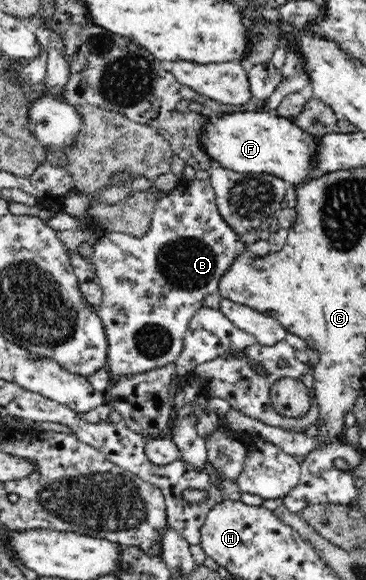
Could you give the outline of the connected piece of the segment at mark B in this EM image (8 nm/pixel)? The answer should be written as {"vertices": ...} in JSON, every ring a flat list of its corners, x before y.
{"vertices":[[184,179,181,184,171,193,162,194,158,198,155,210,150,222,149,230,145,234,135,238,134,236,118,233,106,232,100,233,96,244,93,247,92,262,95,265,96,275,102,290,101,306,97,309,100,319,104,323,104,331,108,337,108,356,107,356,107,371,111,376,112,381,127,376,135,376,135,374,143,374,150,370,161,368,162,366,174,363,176,358,181,354,184,345,185,332,188,329,189,322,197,310,202,305,197,302,202,302,207,294,213,294,218,291,220,278,236,264,237,258,245,254,247,244,241,241,241,236,232,229,225,219,221,216,218,206,216,205,216,193,210,186,209,181,189,180]]}

